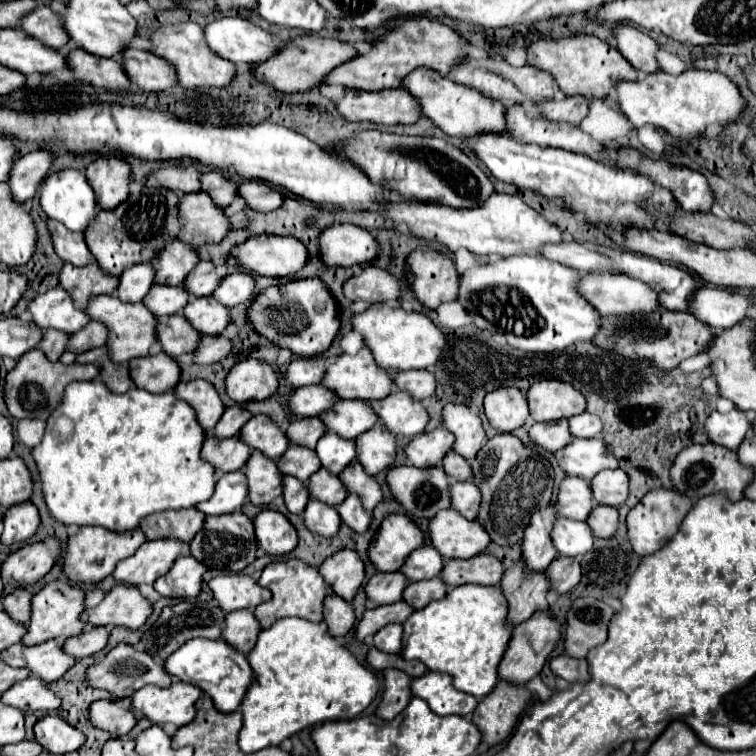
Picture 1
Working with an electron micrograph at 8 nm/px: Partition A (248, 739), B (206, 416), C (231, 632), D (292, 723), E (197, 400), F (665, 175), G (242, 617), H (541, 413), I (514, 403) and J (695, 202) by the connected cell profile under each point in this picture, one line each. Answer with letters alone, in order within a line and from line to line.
A D
B E
C G
F J
H
I

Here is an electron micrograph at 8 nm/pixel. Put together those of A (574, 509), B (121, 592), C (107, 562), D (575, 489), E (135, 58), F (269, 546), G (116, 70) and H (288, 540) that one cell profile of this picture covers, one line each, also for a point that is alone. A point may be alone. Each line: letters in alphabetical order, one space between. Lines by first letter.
A D
B
C
E
F H
G

